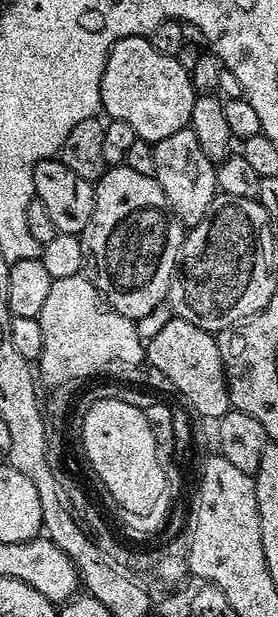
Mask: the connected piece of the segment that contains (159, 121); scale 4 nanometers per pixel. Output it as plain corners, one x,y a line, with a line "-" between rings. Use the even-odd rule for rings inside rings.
147,36
124,37
112,45
104,65
104,77
100,81
102,111
108,113
110,119
128,121
137,138
153,145
159,143
164,137
172,137
172,133
187,130
192,117
195,94
194,81
187,67
180,65
177,57
165,55
154,48

